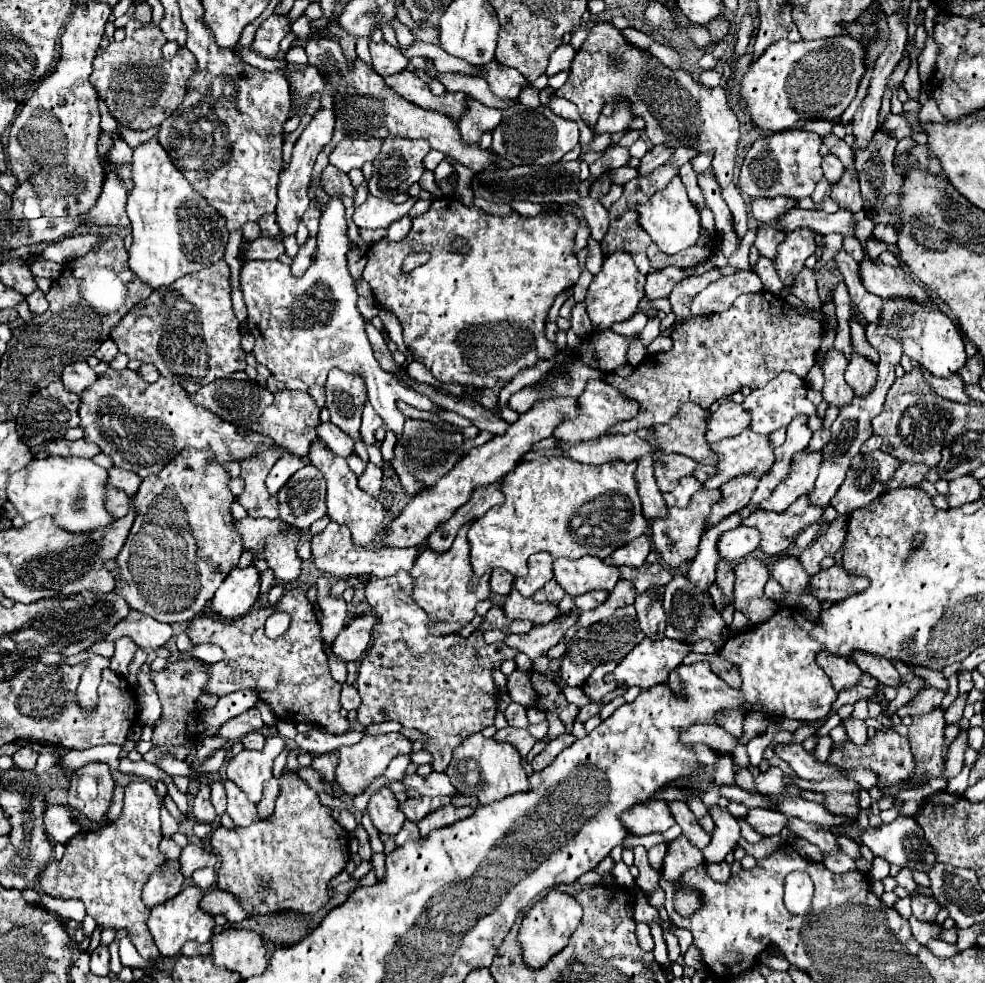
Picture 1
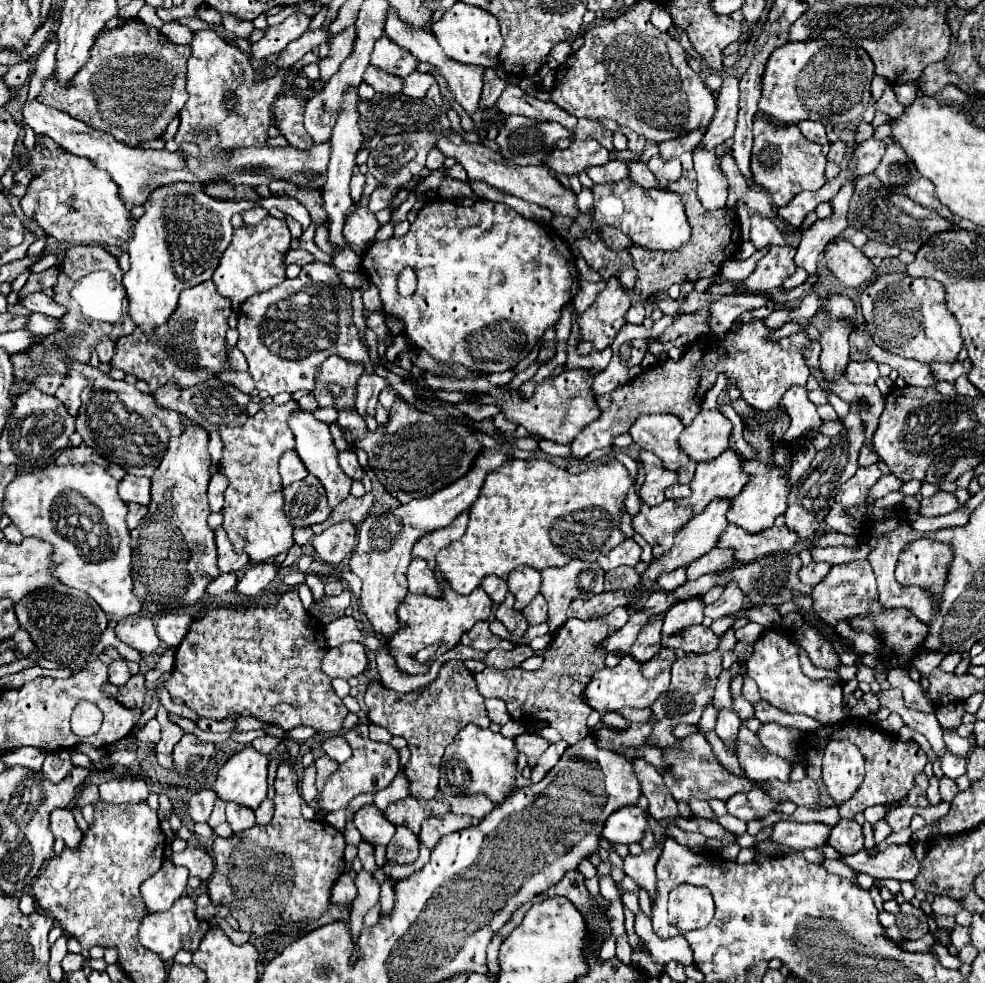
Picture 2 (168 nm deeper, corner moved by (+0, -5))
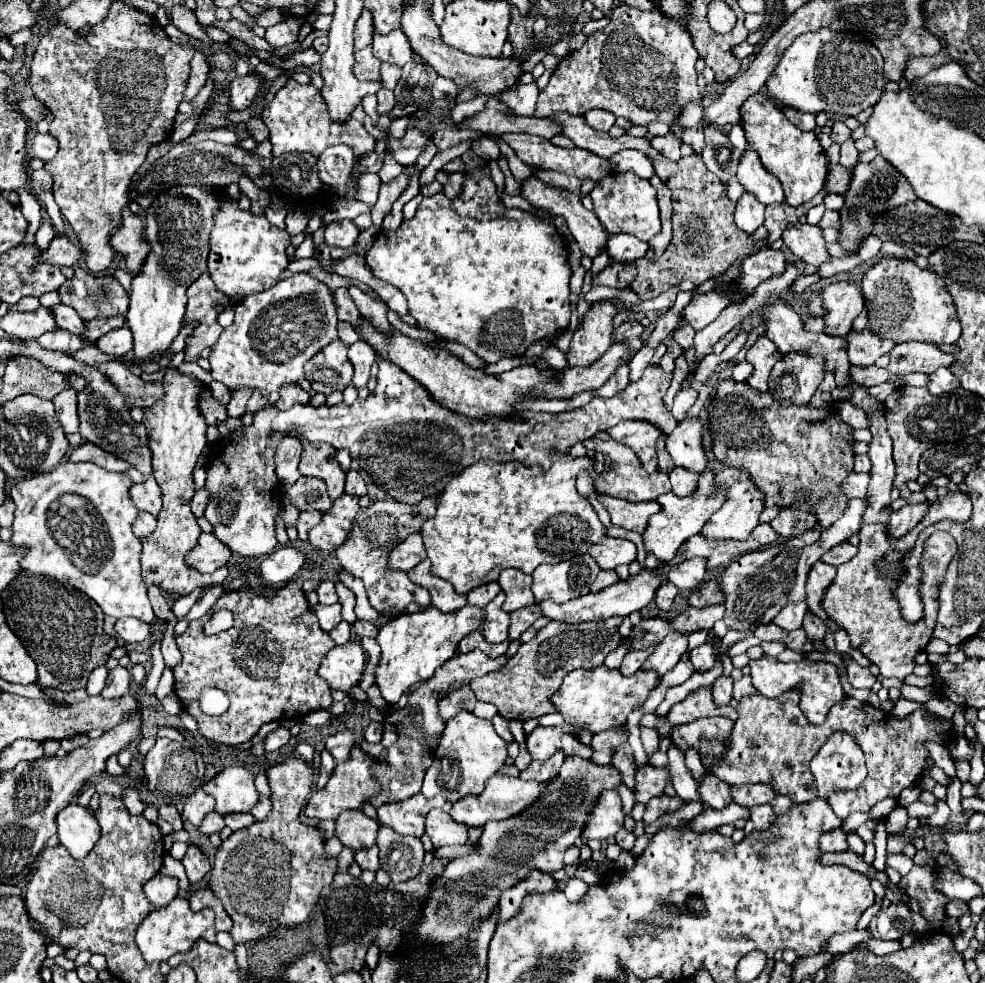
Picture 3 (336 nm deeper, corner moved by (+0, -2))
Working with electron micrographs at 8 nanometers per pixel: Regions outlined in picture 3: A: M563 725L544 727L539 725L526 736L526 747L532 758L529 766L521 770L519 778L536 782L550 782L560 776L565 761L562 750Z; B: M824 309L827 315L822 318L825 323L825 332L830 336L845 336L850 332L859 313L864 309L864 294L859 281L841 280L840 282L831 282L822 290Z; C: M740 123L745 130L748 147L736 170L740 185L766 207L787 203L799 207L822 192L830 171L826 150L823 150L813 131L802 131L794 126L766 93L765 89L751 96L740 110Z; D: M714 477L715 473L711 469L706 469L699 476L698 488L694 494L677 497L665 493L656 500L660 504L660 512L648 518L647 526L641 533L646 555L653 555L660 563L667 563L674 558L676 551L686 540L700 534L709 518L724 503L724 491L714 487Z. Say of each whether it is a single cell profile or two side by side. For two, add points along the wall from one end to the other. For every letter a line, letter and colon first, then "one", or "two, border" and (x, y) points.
A: two, border (561, 750), (558, 749), (544, 760), (532, 760)
B: one
C: two, border (747, 147), (758, 156), (760, 163), (781, 184), (785, 202)
D: one

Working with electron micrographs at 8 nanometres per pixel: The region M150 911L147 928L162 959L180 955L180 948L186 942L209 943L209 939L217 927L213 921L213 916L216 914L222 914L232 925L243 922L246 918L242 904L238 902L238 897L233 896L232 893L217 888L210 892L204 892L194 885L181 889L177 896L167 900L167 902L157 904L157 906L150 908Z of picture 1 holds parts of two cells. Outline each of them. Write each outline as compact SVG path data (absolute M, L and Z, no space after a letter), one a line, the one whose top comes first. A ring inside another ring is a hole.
M187 886L187 888L181 889L177 896L167 900L167 902L150 908L151 914L149 914L147 920L147 928L149 933L151 933L151 937L153 937L155 946L159 949L162 959L180 955L180 948L186 942L209 943L209 939L211 939L211 935L214 934L217 926L213 921L213 916L199 909L199 902L203 899L204 893L197 886Z
M217 888L204 893L203 899L199 902L199 909L211 916L222 914L232 925L243 922L246 918L238 897Z

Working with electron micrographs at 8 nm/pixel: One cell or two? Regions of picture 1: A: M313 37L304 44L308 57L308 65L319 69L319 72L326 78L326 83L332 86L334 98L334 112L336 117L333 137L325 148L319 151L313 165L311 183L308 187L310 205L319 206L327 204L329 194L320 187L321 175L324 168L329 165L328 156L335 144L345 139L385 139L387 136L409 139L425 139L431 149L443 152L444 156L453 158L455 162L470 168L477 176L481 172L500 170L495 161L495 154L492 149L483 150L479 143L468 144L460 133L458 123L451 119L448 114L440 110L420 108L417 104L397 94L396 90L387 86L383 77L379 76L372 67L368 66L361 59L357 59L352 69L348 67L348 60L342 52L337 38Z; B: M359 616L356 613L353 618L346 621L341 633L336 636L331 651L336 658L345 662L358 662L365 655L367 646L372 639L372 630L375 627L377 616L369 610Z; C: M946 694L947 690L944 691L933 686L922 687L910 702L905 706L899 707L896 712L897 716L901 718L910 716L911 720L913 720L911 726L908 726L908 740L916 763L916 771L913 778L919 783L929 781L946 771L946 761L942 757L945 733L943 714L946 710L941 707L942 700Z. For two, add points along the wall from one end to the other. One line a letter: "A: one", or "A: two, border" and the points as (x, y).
A: one
B: one
C: two, border (940, 706), (938, 705), (926, 713), (920, 715), (912, 714), (910, 716)

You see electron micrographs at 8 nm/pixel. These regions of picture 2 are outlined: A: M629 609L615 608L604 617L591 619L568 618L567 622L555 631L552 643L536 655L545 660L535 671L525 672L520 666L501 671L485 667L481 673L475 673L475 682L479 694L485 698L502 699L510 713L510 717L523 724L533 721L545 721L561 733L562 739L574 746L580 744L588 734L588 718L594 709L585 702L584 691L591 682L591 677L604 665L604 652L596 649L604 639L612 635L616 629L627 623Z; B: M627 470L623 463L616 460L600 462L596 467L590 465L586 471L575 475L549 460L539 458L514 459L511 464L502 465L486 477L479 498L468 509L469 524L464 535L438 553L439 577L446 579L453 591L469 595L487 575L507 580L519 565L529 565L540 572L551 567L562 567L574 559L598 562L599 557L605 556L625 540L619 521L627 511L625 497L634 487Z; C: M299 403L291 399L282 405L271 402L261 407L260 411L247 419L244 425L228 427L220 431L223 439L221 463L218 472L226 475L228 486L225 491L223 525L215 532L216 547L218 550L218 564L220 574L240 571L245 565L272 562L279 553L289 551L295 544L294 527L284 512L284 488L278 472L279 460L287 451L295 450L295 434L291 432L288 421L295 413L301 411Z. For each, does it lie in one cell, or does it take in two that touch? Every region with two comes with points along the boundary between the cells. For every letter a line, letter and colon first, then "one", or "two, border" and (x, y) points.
A: one
B: one
C: two, border (222, 525), (233, 546), (238, 551), (244, 550), (250, 561)

